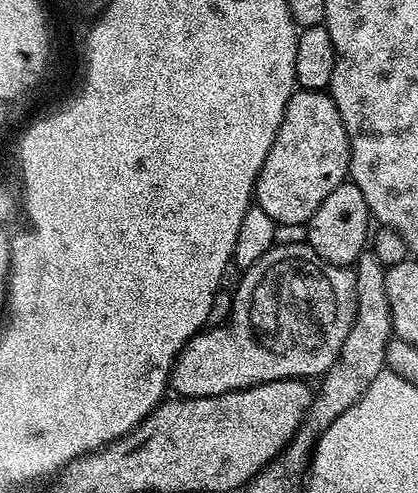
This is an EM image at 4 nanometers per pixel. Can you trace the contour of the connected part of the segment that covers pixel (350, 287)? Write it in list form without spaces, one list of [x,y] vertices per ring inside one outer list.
[[[306,242],[274,245],[246,270],[232,294],[231,313],[223,325],[231,333],[231,381],[239,377],[239,388],[263,382],[321,377],[337,359],[355,318],[355,270],[321,259]]]

